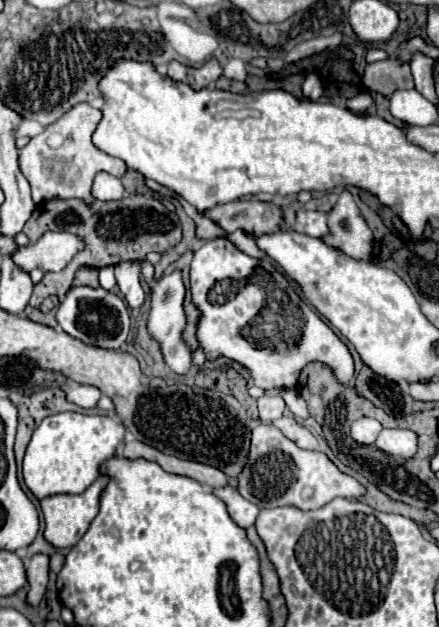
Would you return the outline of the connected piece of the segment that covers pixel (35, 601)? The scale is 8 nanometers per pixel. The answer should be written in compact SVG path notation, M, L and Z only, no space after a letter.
M44 554L32 556L32 560L26 568L26 578L28 578L26 602L30 606L38 606L40 600L44 598L46 584L48 584L48 556L44 556Z

